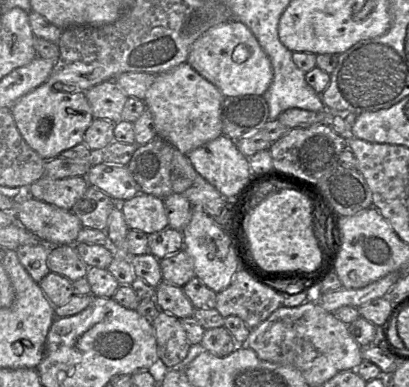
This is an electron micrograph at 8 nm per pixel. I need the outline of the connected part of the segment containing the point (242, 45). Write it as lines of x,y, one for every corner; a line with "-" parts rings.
232,19
204,32
191,46
187,63
214,84
225,97
263,95
273,79
271,62
252,31
242,22

